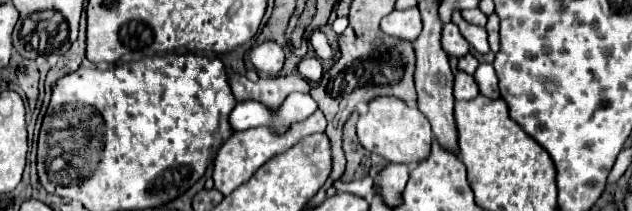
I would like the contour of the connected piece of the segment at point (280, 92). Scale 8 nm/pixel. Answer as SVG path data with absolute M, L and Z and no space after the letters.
M231 74L229 84L237 100L255 100L277 110L291 92L309 92L309 84L301 76L263 76L259 82L251 82L245 76Z

